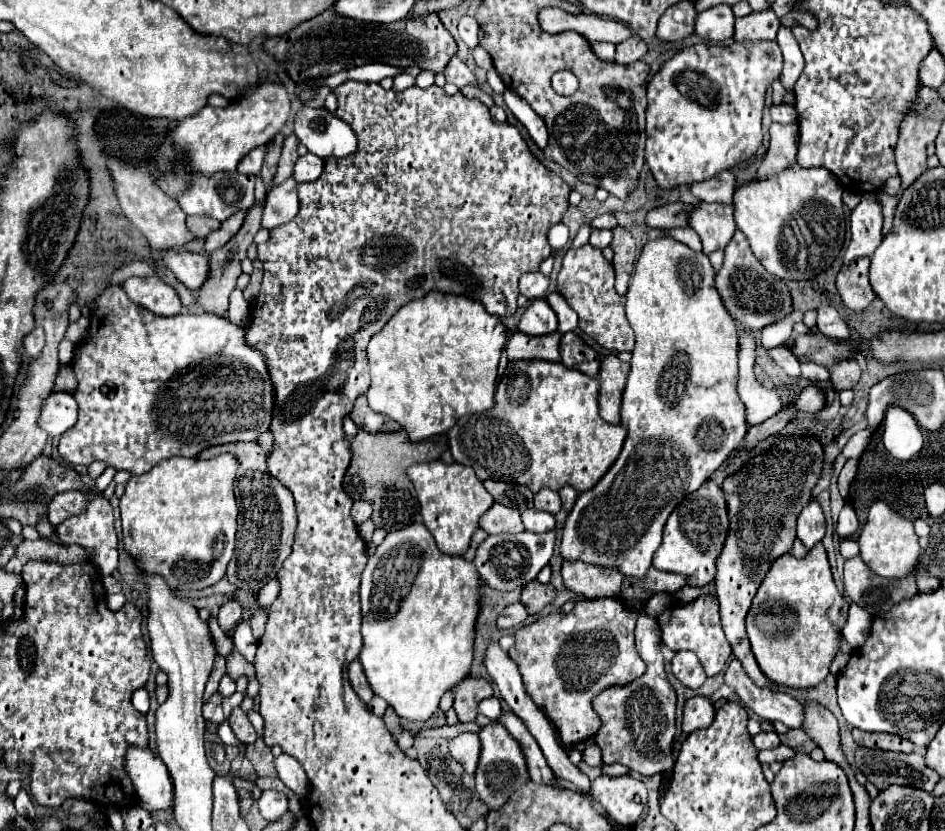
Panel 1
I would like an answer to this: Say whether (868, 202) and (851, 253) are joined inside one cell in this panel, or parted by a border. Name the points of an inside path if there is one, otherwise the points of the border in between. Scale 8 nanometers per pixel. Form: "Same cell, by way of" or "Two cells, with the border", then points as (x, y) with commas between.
Same cell, by way of (876, 224), (861, 250)

